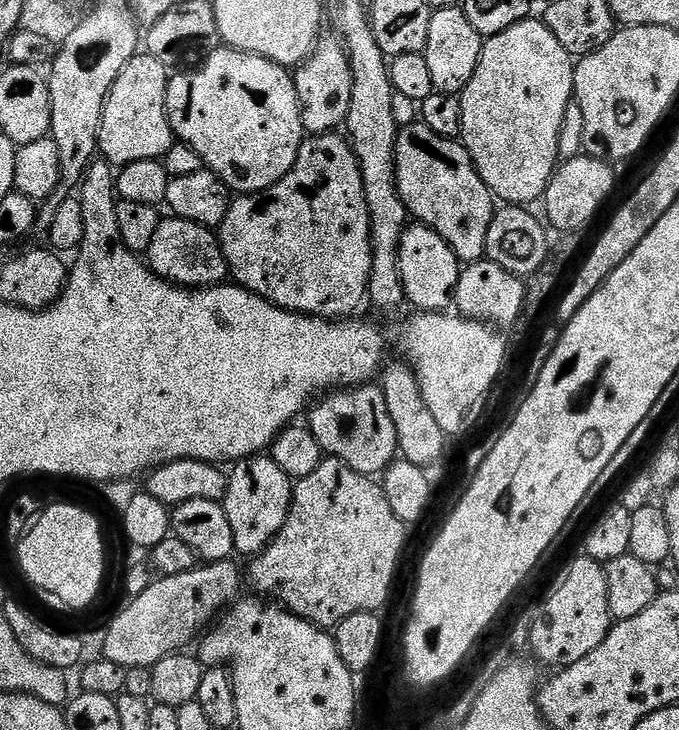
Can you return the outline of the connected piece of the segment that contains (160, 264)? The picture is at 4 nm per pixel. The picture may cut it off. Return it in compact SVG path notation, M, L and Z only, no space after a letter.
M174 215L161 219L158 231L150 241L146 263L154 275L186 289L210 288L225 283L230 276L219 235L198 222L183 220Z

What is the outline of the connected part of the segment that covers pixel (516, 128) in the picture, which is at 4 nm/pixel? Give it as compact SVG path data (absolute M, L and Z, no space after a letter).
M529 18L502 30L502 34L489 36L478 58L474 78L459 93L462 106L462 126L459 139L470 154L482 182L497 201L508 206L532 206L543 197L552 173L558 167L558 130L562 130L562 117L566 106L573 103L574 58L554 38L543 19Z

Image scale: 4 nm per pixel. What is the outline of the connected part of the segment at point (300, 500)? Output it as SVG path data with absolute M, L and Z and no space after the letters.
M324 458L321 459L318 470L314 470L314 474L309 474L307 478L295 481L292 489L292 505L288 511L288 517L285 518L284 524L278 530L276 537L261 552L257 552L255 556L251 557L249 564L252 565L249 566L248 572L246 568L246 580L247 583L249 580L261 592L257 592L261 597L271 598L279 607L292 612L296 616L301 616L304 620L315 624L317 628L332 630L341 620L350 618L350 614L376 612L387 602L388 591L392 588L392 579L396 576L396 563L399 562L400 551L404 548L404 532L406 532L406 525L396 517L394 510L390 510L390 502L386 502L383 487L373 477L358 474L340 460Z

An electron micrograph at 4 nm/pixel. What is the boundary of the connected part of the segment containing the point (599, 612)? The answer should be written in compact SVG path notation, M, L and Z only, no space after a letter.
M577 554L569 564L561 566L540 609L534 612L526 648L544 664L556 664L557 669L567 668L597 648L612 629L613 623L610 601L606 594L604 565L594 558Z

